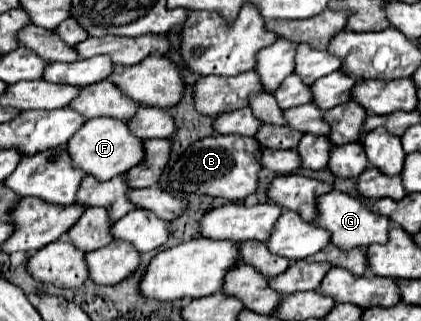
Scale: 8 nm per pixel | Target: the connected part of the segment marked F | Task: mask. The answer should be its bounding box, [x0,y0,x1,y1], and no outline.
[67,118,143,180]

